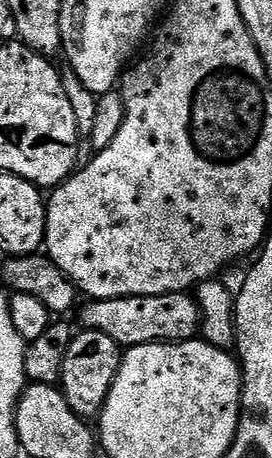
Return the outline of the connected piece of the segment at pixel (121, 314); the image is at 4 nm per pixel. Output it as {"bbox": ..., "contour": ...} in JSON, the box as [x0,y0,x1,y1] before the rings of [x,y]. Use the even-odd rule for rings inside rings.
{"bbox":[83,292,201,349],"contour":[[[166,292],[160,296],[122,296],[112,300],[91,300],[83,308],[84,329],[109,334],[124,349],[156,342],[194,340],[201,328],[199,303],[187,292]]]}

